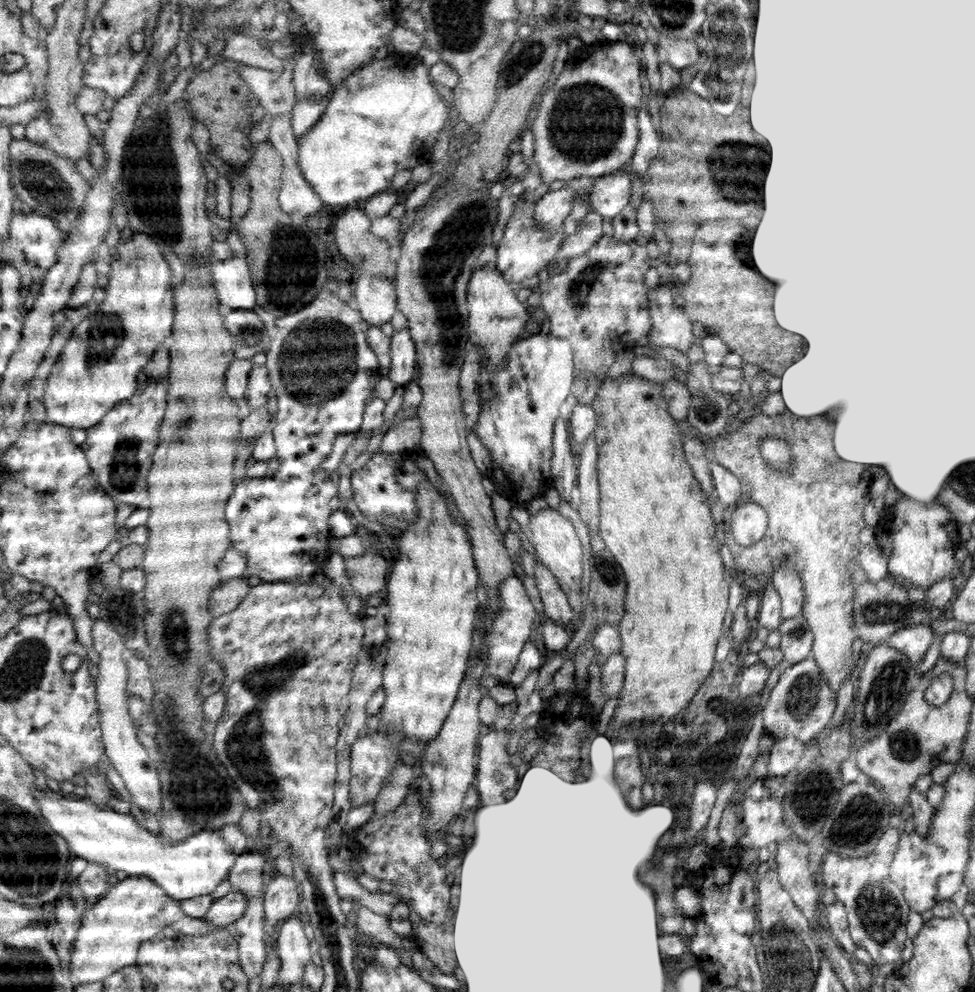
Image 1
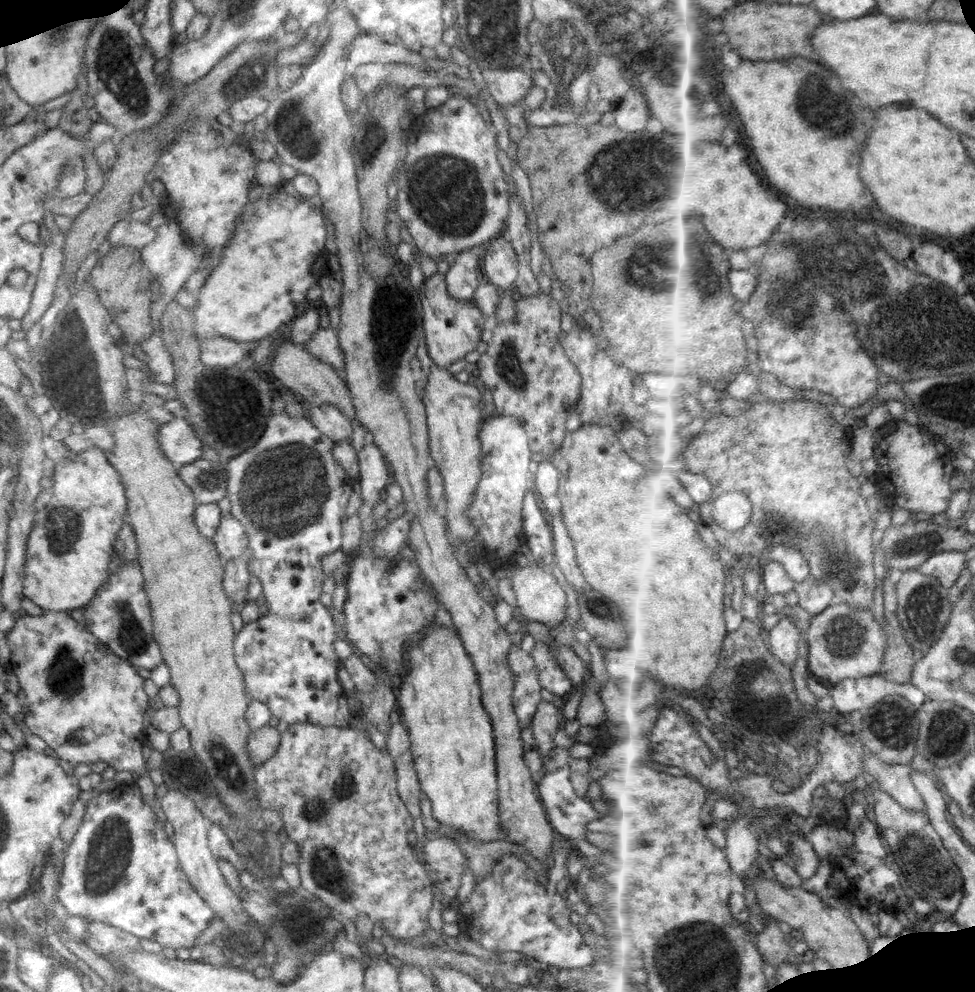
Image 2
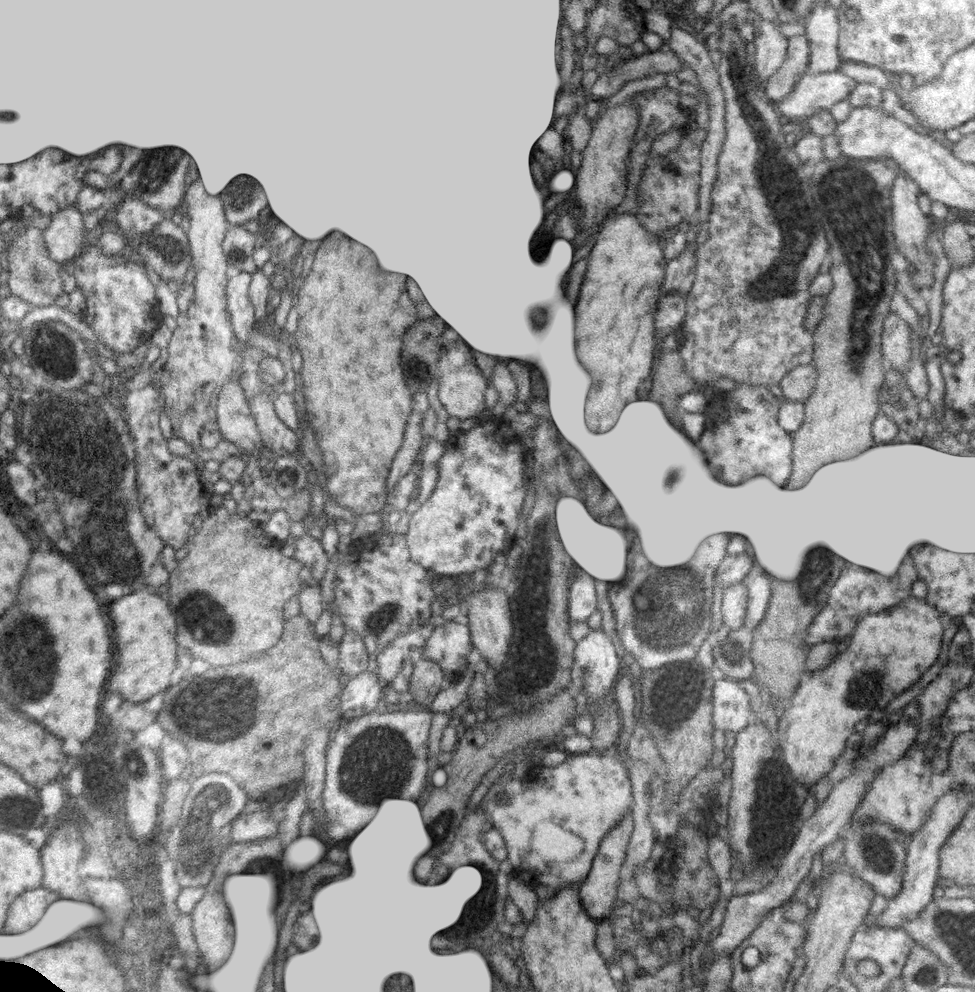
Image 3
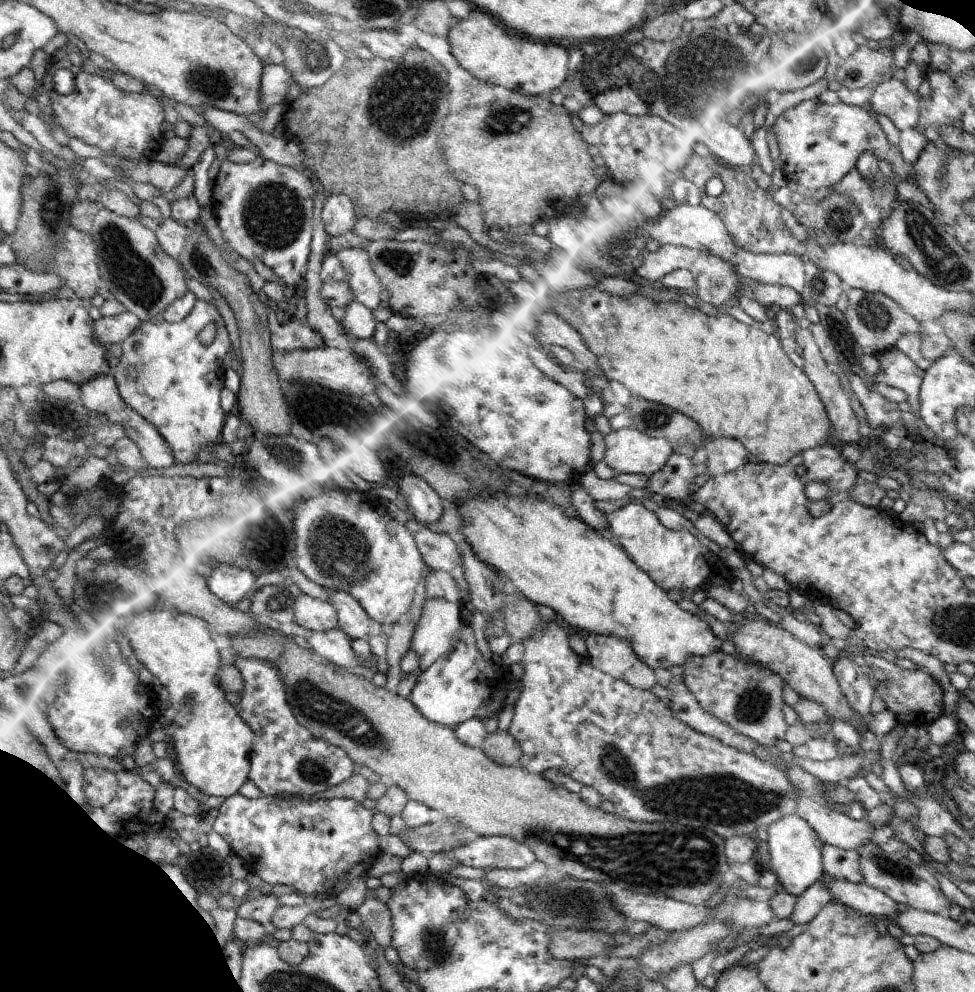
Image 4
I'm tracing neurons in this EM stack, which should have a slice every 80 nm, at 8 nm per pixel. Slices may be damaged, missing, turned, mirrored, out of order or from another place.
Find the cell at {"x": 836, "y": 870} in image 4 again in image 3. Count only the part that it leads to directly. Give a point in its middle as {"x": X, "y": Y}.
{"x": 778, "y": 83}

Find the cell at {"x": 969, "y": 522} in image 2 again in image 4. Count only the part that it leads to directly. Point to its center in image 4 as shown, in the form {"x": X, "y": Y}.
{"x": 891, "y": 99}

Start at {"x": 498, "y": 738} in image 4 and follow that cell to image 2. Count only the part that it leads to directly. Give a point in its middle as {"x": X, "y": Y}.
{"x": 263, "y": 744}

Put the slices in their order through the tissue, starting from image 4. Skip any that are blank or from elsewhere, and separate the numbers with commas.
4, 3, 1, 2

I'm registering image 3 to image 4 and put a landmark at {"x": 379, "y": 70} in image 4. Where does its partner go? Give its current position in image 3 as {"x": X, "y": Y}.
{"x": 202, "y": 739}

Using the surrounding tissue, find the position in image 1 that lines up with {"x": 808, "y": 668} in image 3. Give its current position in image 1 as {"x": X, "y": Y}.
{"x": 167, "y": 337}

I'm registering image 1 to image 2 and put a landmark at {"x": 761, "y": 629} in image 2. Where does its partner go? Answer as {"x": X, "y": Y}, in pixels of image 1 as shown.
{"x": 740, "y": 667}

